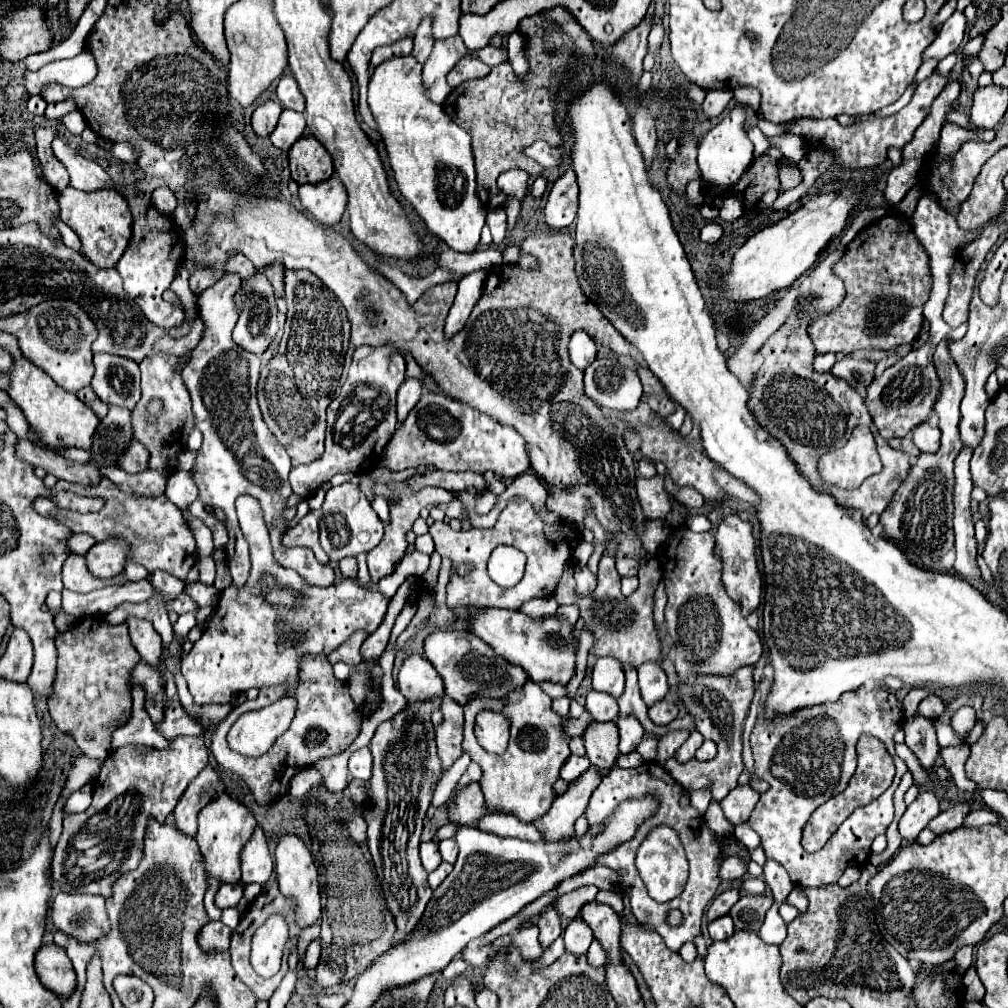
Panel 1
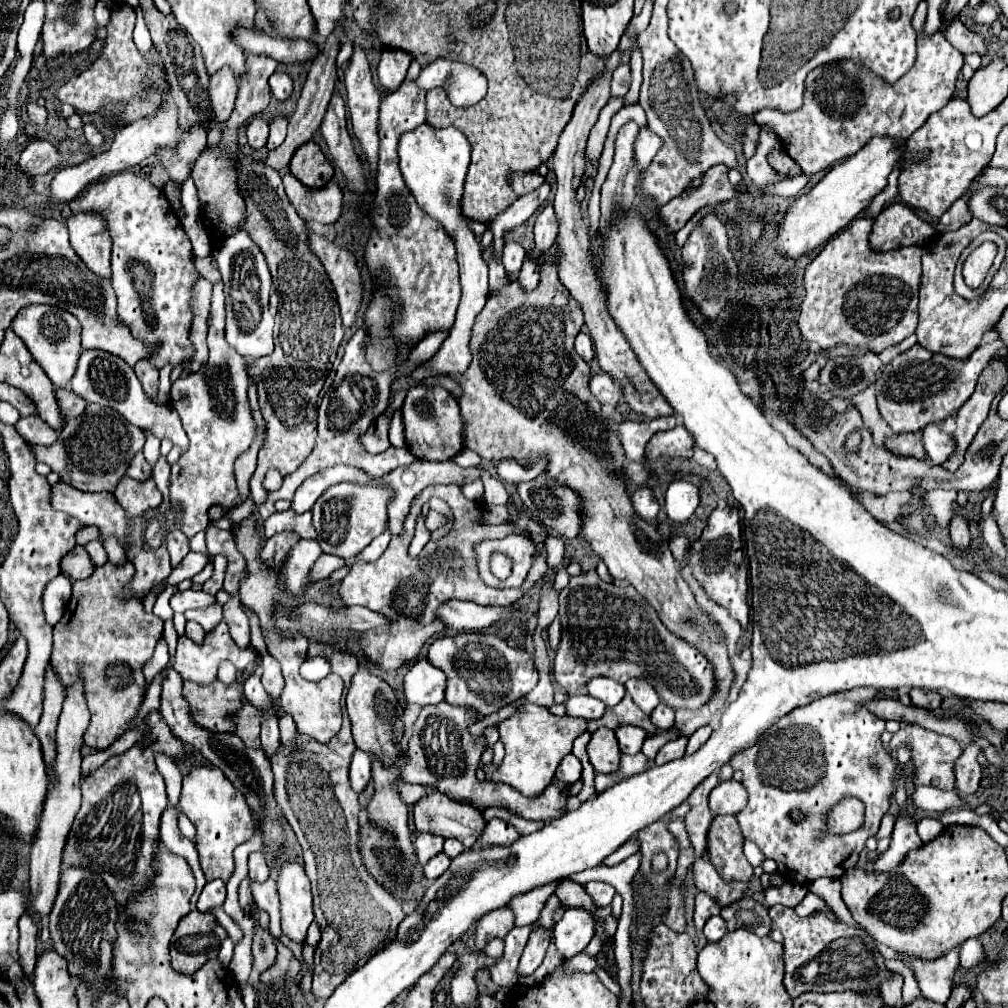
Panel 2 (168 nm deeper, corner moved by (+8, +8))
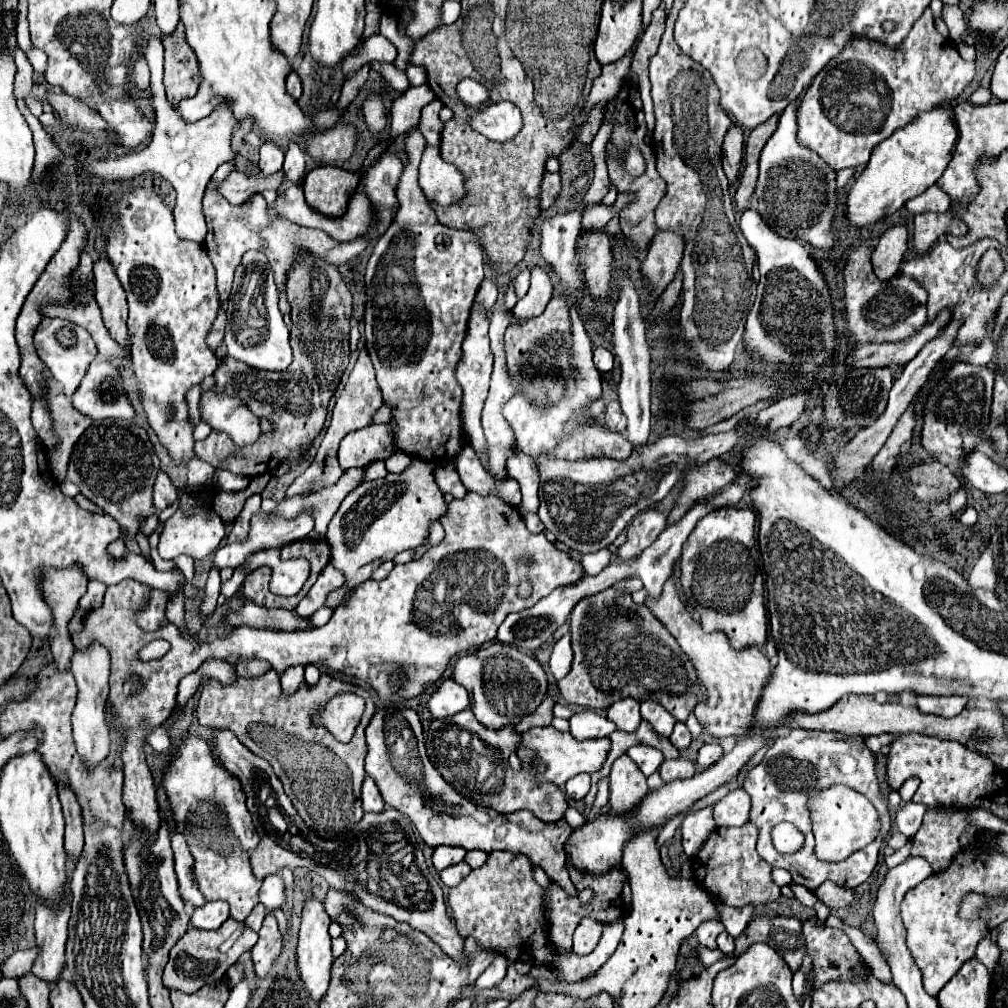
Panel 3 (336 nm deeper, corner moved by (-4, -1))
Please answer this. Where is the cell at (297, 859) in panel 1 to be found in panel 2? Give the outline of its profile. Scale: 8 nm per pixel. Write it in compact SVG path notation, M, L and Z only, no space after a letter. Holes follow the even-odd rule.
M296 862L284 864L278 878L278 894L282 910L282 932L290 940L304 944L314 914L312 914L310 880L300 864Z

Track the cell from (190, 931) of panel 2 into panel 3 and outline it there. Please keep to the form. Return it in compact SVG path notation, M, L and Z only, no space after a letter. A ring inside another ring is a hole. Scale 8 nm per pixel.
M232 917L228 921L224 921L216 931L204 931L204 929L196 929L196 927L190 927L186 931L186 935L174 945L174 949L170 951L170 961L164 969L164 981L166 981L166 987L168 989L178 989L178 991L184 991L184 993L196 993L200 987L204 987L206 983L214 983L214 981L220 981L228 967L232 967L238 957L242 953L248 953L258 941L258 933L254 933L252 929L248 929L246 925L234 921ZM242 929L240 937L234 941L234 945L222 953L220 951L220 945L232 937L234 931Z

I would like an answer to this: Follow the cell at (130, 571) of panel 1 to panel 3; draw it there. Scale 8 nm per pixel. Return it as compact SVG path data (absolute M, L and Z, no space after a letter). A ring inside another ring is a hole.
M98 419L92 421L74 445L66 479L78 485L86 499L98 505L104 513L112 515L124 529L126 537L134 539L138 533L138 517L154 513L152 485L158 469L160 459L154 453L144 427L124 419Z

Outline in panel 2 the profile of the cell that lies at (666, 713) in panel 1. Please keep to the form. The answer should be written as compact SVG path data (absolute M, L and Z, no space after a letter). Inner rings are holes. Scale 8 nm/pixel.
M664 702L658 704L658 708L652 712L652 724L662 730L662 732L668 732L672 726L674 726L674 710L668 708Z

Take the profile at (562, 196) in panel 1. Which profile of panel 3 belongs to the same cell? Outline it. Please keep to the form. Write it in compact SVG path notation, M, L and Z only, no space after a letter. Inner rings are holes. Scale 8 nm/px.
M532 267L530 289L522 299L518 299L516 307L512 309L514 317L528 319L528 317L542 315L552 297L552 291L554 291L554 287L552 287L550 273L544 267Z

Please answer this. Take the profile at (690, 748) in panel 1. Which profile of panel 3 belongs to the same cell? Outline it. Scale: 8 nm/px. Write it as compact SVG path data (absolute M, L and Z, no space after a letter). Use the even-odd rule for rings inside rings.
M676 757L676 759L666 759L658 771L662 781L672 781L682 777L692 777L696 771L696 765L686 757Z

